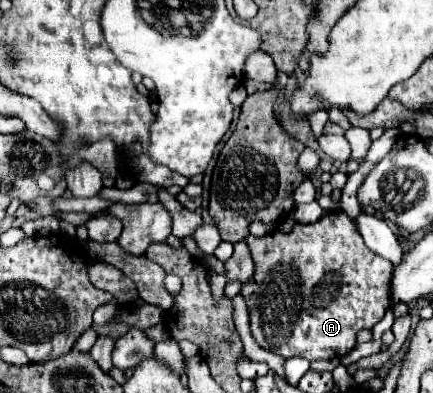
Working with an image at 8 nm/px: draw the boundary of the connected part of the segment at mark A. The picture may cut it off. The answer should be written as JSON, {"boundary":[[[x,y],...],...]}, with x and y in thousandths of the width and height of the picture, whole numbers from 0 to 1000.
{"boundary":[[[760,539],[751,545],[741,560],[723,565],[723,570],[681,570],[677,585],[667,595],[649,595],[649,590],[626,590],[626,595],[612,595],[603,606],[589,606],[589,601],[575,601],[570,606],[570,621],[575,621],[575,636],[580,636],[580,651],[589,662],[589,702],[561,723],[557,733],[557,748],[570,768],[570,784],[575,784],[575,804],[580,804],[580,850],[589,860],[589,870],[612,885],[612,891],[626,891],[630,901],[644,901],[654,911],[672,911],[672,906],[695,906],[695,911],[709,911],[709,916],[764,916],[764,911],[792,911],[797,901],[806,901],[815,885],[820,885],[820,860],[824,860],[824,845],[838,840],[838,835],[861,835],[898,789],[898,712],[903,712],[903,687],[908,687],[908,672],[880,651],[871,651],[866,641],[857,641],[834,595],[824,590],[820,580],[820,565],[792,539]]]}

